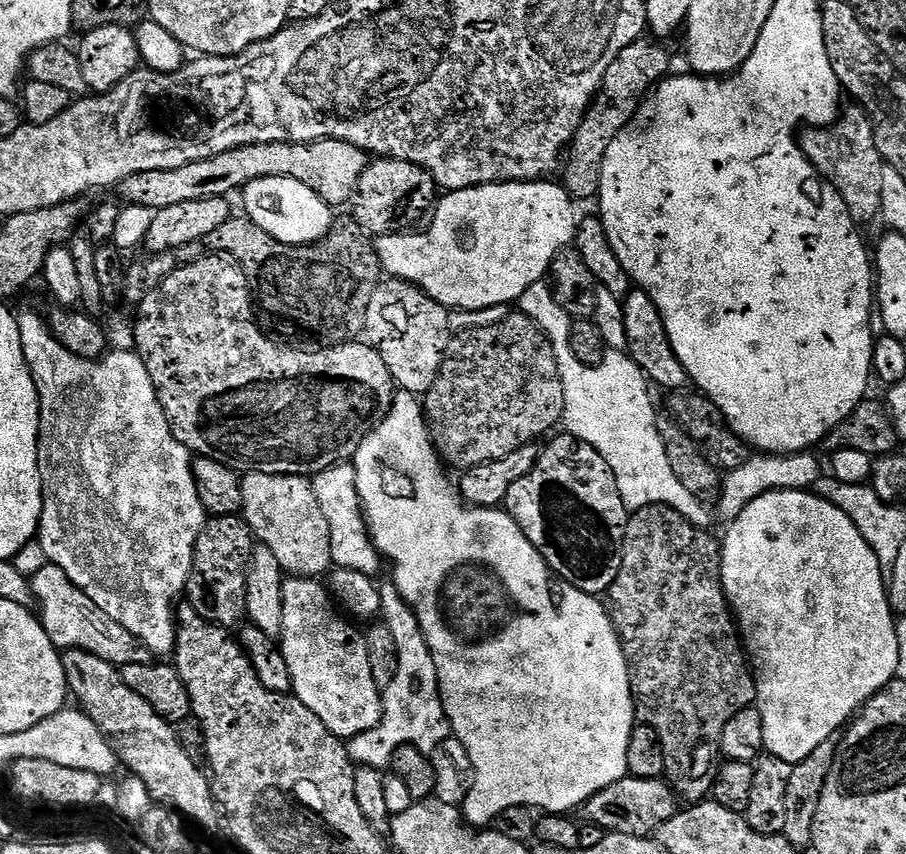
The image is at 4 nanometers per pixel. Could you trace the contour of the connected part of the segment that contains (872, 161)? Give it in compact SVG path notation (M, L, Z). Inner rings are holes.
M859 106L845 111L840 119L832 124L812 126L808 132L799 137L800 148L803 149L808 161L815 166L820 175L831 180L833 186L842 194L850 214L857 225L865 226L871 220L879 221L885 207L886 191L884 192L884 172L886 161L878 150L876 141L876 125L872 117Z

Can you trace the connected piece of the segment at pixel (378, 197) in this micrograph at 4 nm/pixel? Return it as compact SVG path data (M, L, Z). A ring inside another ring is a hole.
M373 159L368 169L360 175L360 184L356 187L355 223L368 234L392 234L399 228L415 229L419 225L416 223L435 209L438 203L436 192L438 193L436 179L417 164L412 164L409 160Z

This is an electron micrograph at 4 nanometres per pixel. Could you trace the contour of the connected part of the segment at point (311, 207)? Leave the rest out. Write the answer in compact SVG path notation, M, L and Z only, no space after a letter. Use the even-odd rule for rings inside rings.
M258 178L243 188L242 196L244 196L245 208L243 211L248 219L274 238L278 238L278 242L314 244L323 240L327 234L333 231L333 205L326 203L322 198L318 198L318 194L314 194L314 190L310 190L310 186L302 186L302 182L298 182L294 178Z

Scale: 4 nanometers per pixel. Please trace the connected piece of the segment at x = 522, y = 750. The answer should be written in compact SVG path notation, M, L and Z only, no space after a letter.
M397 391L386 419L376 425L376 430L365 438L360 449L356 451L354 467L356 485L372 541L381 555L387 559L389 556L396 567L396 578L405 593L402 594L420 619L428 647L436 657L444 712L448 715L451 731L455 739L461 740L472 755L476 778L470 798L462 805L465 819L476 826L488 826L491 825L488 824L491 820L499 821L504 812L514 806L534 806L548 814L568 814L573 811L571 808L579 809L594 794L629 775L628 751L632 742L632 731L638 726L638 709L632 690L632 669L628 667L628 655L624 653L624 643L616 632L616 625L612 623L609 609L603 603L600 605L601 601L597 597L583 592L575 584L565 583L564 600L559 600L552 593L554 573L548 567L548 561L536 549L532 539L524 533L519 522L500 508L482 508L466 503L461 489L444 473L445 465L440 453L436 451L424 415L424 405L413 393Z

